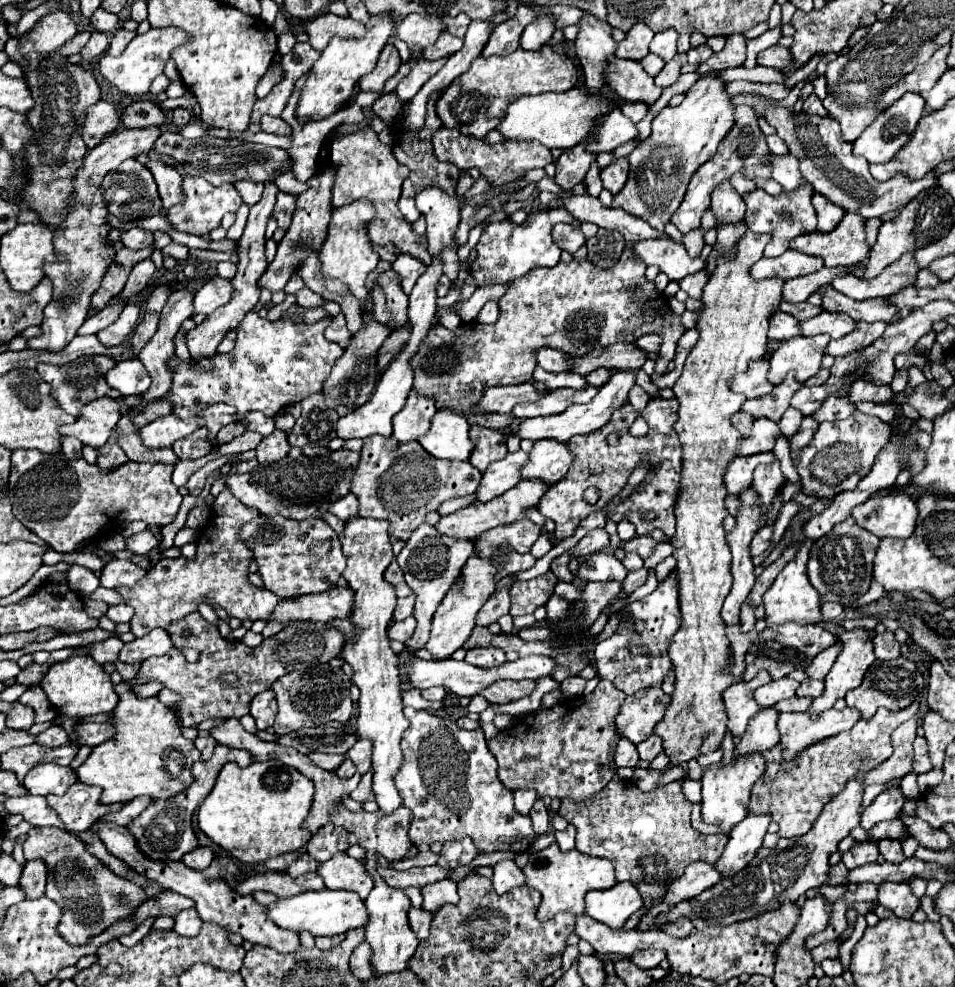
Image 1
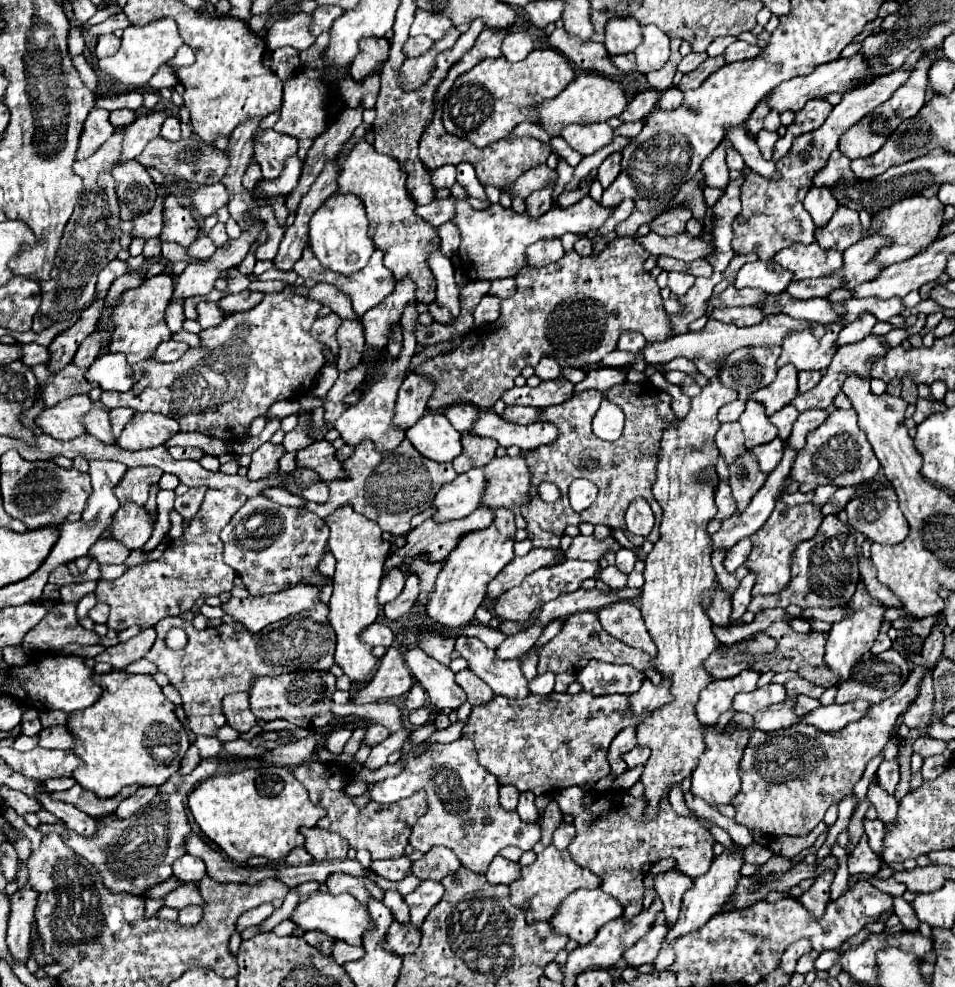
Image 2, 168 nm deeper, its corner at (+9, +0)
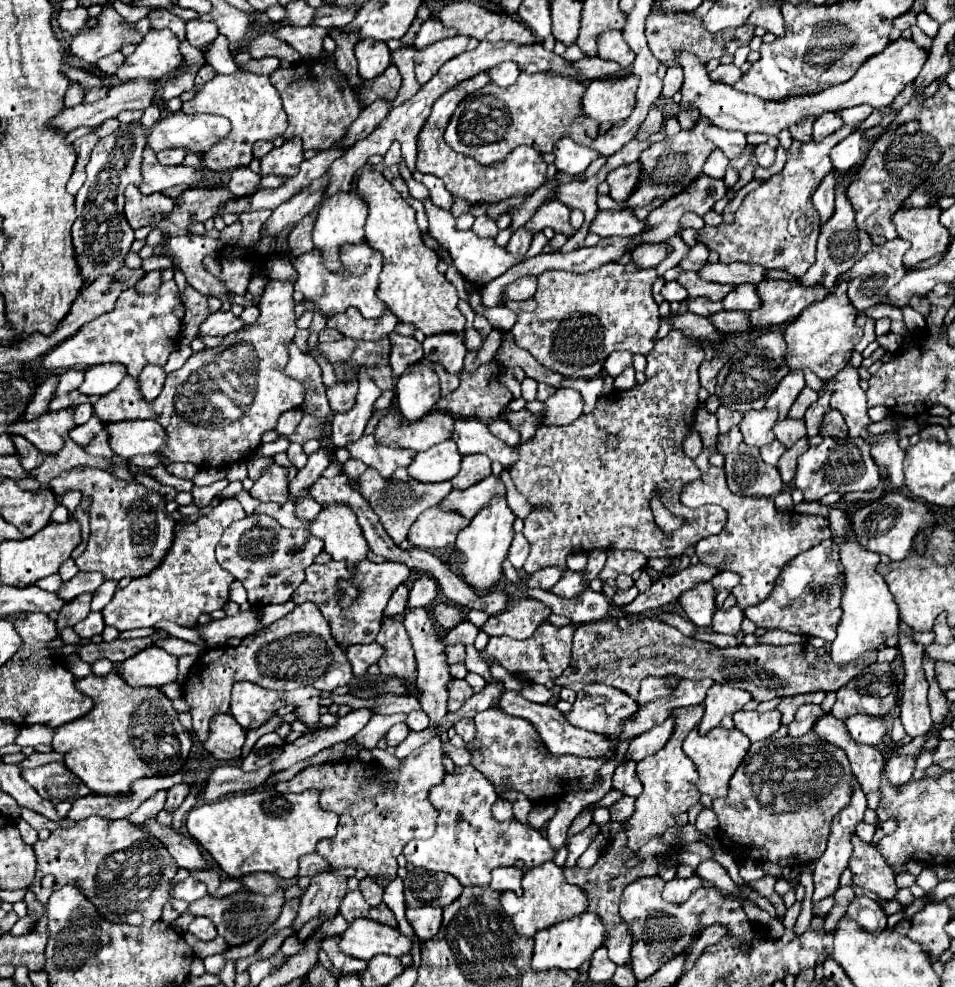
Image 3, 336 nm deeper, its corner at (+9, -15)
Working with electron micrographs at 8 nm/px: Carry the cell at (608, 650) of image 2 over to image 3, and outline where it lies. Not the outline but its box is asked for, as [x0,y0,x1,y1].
[556,622,876,702]

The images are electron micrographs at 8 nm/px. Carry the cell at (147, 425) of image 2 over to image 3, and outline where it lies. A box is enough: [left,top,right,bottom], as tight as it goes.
[106,420,168,460]

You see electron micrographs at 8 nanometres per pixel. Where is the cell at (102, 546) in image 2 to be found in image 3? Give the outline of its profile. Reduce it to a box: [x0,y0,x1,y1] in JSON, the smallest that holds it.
[58,572,106,600]

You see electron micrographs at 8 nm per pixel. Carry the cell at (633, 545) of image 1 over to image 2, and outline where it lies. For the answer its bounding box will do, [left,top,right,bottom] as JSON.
[564,535,620,561]

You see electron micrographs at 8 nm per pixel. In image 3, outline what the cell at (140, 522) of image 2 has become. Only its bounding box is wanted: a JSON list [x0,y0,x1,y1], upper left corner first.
[50,468,176,580]

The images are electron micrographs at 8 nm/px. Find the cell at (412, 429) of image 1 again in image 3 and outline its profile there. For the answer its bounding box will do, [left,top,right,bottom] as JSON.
[396,366,440,420]

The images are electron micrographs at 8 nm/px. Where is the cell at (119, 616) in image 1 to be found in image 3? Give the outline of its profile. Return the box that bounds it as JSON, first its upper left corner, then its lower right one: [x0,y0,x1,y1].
[74,612,104,640]

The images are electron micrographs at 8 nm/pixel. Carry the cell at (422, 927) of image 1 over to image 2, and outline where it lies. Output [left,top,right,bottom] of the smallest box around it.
[384,923,420,957]

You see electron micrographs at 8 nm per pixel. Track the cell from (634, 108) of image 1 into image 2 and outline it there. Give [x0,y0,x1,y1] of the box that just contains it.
[620,89,658,121]

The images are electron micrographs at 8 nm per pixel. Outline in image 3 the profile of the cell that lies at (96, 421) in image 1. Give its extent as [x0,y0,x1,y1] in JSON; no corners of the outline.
[4,408,74,454]

